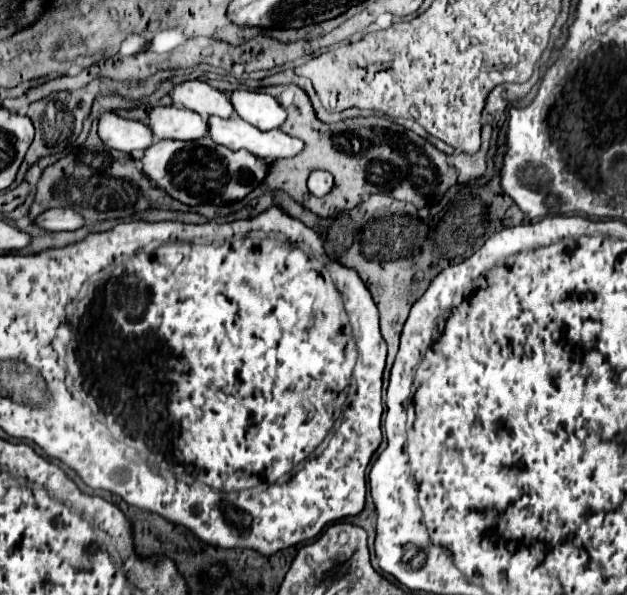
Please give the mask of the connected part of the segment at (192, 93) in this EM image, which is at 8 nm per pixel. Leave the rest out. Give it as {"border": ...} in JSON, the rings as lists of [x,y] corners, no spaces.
{"border":[[[200,79],[178,85],[172,93],[172,99],[174,99],[174,105],[192,109],[198,115],[202,115],[204,119],[208,119],[212,115],[230,119],[236,113],[232,101],[228,99],[226,93],[210,87],[206,81],[200,81]]]}

